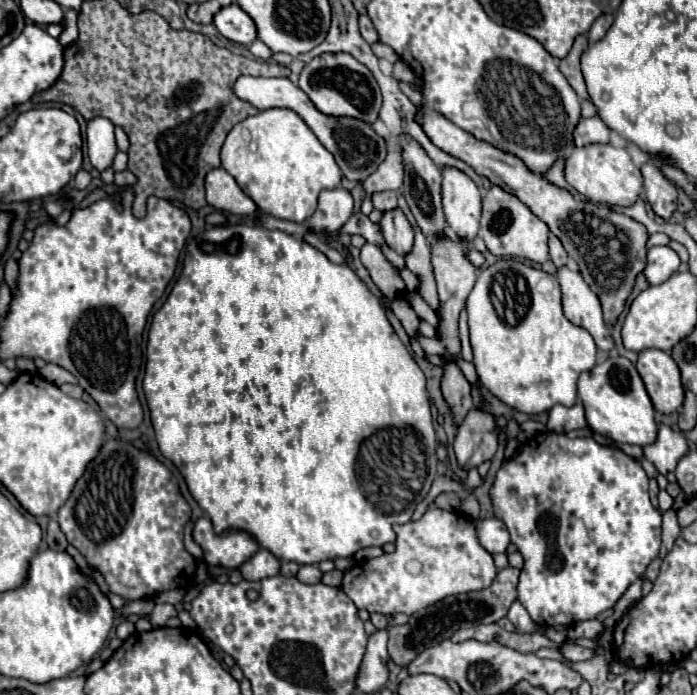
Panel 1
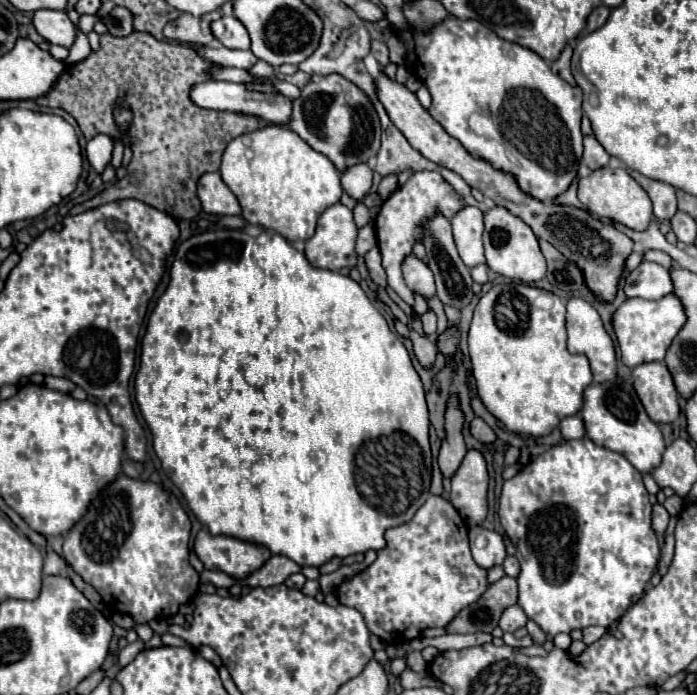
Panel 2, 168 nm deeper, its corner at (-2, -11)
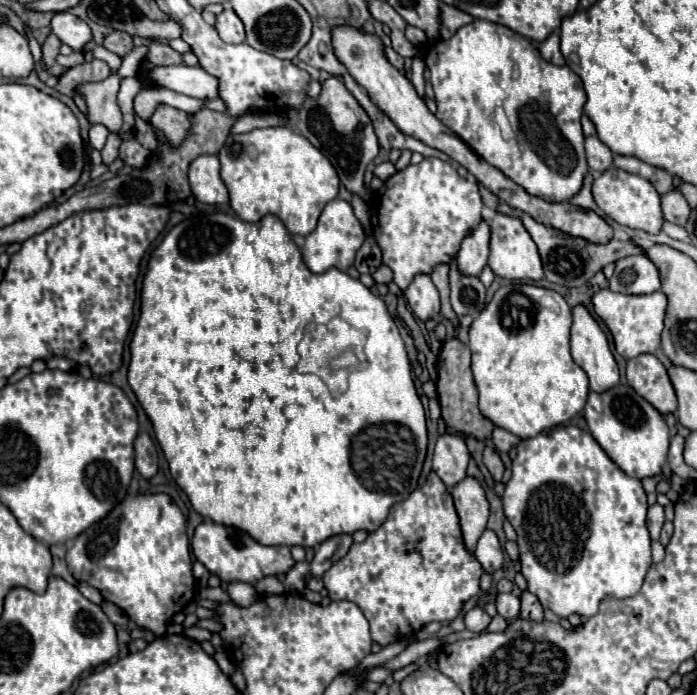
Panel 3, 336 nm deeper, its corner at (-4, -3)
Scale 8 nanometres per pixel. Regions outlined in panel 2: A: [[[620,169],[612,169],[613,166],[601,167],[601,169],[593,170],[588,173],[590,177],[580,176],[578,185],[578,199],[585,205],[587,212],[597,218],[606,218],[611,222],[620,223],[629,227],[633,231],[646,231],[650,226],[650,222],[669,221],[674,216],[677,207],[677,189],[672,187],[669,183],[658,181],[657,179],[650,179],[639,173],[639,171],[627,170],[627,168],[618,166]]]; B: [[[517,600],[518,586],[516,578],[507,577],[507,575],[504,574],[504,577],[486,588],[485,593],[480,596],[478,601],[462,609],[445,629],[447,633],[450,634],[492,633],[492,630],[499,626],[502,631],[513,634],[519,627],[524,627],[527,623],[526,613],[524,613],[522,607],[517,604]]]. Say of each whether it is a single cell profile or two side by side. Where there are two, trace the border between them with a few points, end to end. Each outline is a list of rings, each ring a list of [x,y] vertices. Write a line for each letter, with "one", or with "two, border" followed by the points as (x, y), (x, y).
A: two, border (629, 170), (628, 173), (649, 197), (652, 203), (654, 219)
B: two, border (516, 604), (511, 604), (501, 614), (498, 625)

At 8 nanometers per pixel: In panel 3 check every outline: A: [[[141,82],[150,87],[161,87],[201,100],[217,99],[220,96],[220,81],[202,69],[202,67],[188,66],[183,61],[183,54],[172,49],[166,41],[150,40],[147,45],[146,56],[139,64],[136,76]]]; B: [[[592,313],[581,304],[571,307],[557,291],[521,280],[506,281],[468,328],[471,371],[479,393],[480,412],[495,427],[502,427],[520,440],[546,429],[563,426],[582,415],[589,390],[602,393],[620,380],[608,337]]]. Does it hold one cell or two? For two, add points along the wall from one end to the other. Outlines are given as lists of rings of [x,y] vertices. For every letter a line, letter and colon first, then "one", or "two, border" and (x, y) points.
A: two, border (185, 64), (155, 66), (149, 72), (148, 83)
B: two, border (571, 307), (572, 320), (568, 341), (570, 353), (573, 360), (587, 376), (589, 389)

